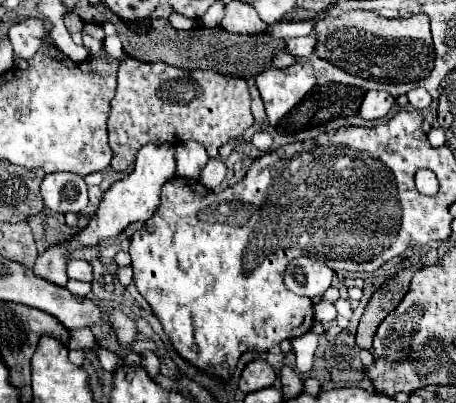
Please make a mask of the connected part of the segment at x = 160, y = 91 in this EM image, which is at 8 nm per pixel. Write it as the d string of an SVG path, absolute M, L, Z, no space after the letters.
M122 61L118 71L118 91L110 107L108 133L114 151L114 171L126 171L126 167L136 161L138 149L148 143L176 145L194 139L202 143L210 159L214 159L218 157L218 147L242 137L254 123L250 113L250 93L244 79L226 77L212 69L178 69L160 61Z

